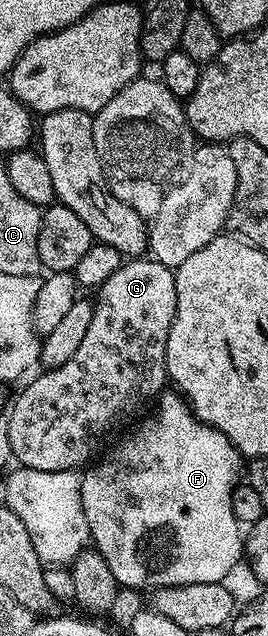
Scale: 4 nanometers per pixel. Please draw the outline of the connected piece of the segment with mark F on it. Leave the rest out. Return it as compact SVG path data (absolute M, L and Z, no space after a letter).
M164 391L158 397L154 408L155 413L148 420L140 419L138 421L139 428L133 429L100 464L92 463L82 473L81 506L85 510L85 522L90 543L93 545L94 551L101 553L105 562L109 562L109 570L113 570L113 578L117 578L117 582L124 589L148 588L148 590L154 590L156 588L172 588L173 586L193 586L201 582L218 584L226 581L228 579L226 576L234 570L235 563L241 560L245 552L245 536L237 518L233 518L233 498L231 497L235 487L241 483L242 476L239 475L242 472L244 475L245 458L235 449L233 442L229 442L229 438L225 438L225 434L201 423L191 413L191 407L187 405L187 401L174 391Z

